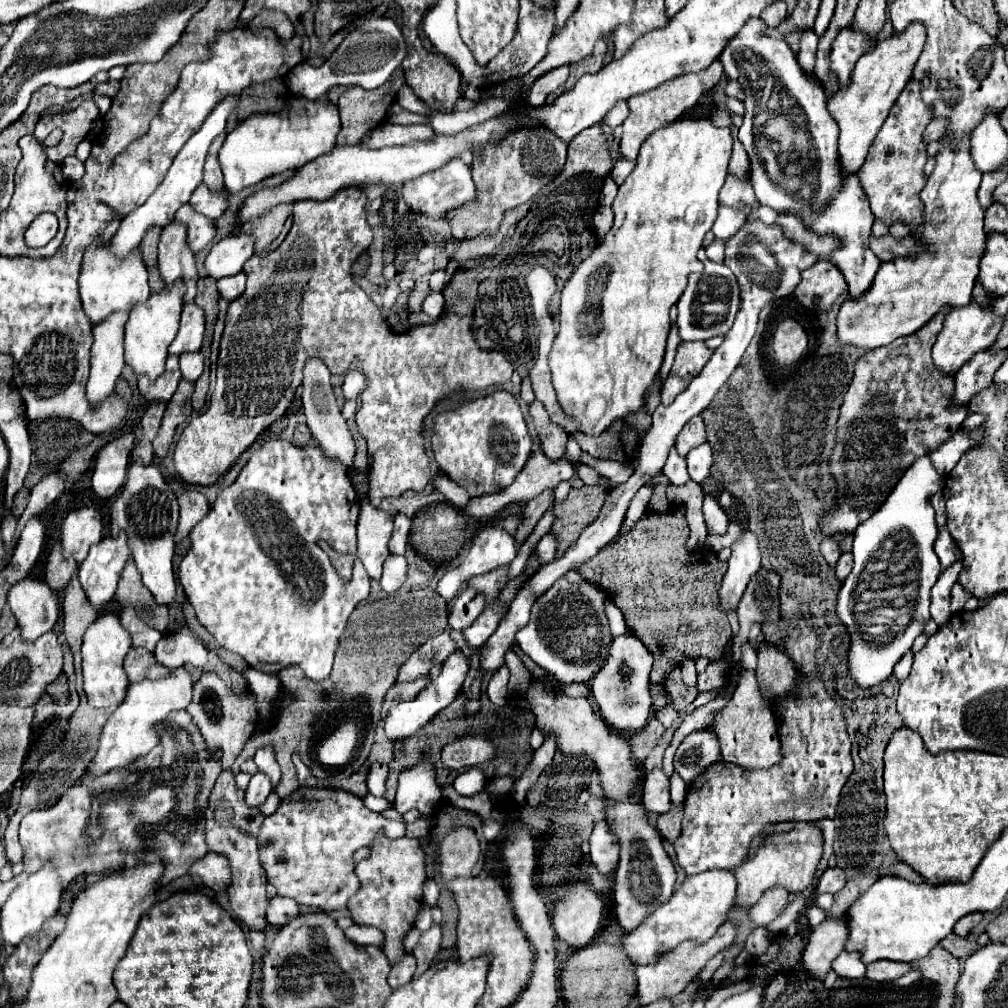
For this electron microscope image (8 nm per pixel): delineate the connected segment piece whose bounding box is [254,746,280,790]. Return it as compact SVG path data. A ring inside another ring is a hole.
M272 746L260 748L260 750L256 752L256 756L254 756L254 762L258 764L258 770L260 770L260 772L264 772L266 776L270 776L272 786L274 786L274 790L276 790L278 780L280 780L280 768L278 768L276 758L274 758L274 748L272 748Z

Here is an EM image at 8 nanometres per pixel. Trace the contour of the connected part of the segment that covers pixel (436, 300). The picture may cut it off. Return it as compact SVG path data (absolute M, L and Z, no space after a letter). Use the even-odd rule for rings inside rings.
M432 292L432 294L424 300L422 310L424 310L428 316L438 318L438 316L442 314L442 310L444 310L444 294L442 294L442 292Z

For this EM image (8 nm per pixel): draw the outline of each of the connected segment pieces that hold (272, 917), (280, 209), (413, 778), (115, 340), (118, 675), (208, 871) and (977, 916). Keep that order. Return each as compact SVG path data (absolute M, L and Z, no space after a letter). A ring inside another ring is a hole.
M276 896L270 900L268 904L268 924L272 926L282 926L282 924L288 924L288 918L292 916L298 916L302 912L300 904L296 904L296 900L292 898L282 898L282 896Z
M278 204L268 212L268 216L260 216L260 220L248 220L248 224L242 224L242 232L250 232L256 238L256 254L260 254L280 232L288 216L292 214L294 204Z
M430 760L420 762L400 774L396 792L396 810L406 814L416 808L424 816L432 816L442 802L442 790L436 782L436 770Z
M112 312L94 326L92 344L92 366L90 380L86 384L88 400L98 404L114 392L114 384L124 368L124 324L128 312Z
M102 614L84 634L82 644L82 668L84 668L84 692L88 696L88 702L94 708L108 708L118 706L126 698L128 690L128 678L122 668L124 656L132 648L132 640L128 630L120 624L120 618L114 614Z
M210 852L206 858L194 862L190 868L190 874L198 874L202 882L212 890L228 890L228 884L232 884L228 858L216 852Z
M980 912L968 914L968 916L964 916L964 918L958 920L958 924L954 926L954 932L956 932L958 936L968 936L968 934L972 932L972 928L974 928L980 920L982 920L982 914L980 914Z

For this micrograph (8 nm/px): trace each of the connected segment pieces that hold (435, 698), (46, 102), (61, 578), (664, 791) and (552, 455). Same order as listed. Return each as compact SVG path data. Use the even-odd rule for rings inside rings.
M458 650L454 652L446 664L442 666L442 672L438 678L434 678L414 700L408 700L408 702L400 702L396 706L390 708L388 716L386 716L386 736L390 740L398 740L398 738L408 738L412 736L418 728L422 728L426 722L430 722L440 710L444 710L460 692L462 684L464 684L464 678L466 678L466 672L468 672L468 664L470 660Z
M98 72L90 82L82 84L82 86L76 86L76 88L56 88L56 86L40 88L32 96L32 106L28 106L28 110L26 110L26 114L30 114L30 116L26 120L36 122L42 110L46 110L50 106L64 106L66 102L70 102L74 98L80 98L84 94L92 94L96 84L102 82L102 80L108 80L108 72Z
M56 544L48 556L48 562L46 562L46 582L50 584L50 588L54 592L58 592L70 582L76 568L78 568L76 560L64 558L60 552L60 544Z
M652 770L646 780L644 780L644 790L642 790L642 802L648 812L654 814L664 814L672 808L670 802L670 792L668 792L668 778L662 770Z
M534 400L530 404L528 414L530 414L532 422L534 422L534 428L538 432L538 438L542 442L542 450L544 450L546 458L552 460L552 462L556 462L562 456L562 452L564 452L564 444L568 442L566 432L560 426L556 426L556 424L550 422L548 412L540 404L540 400Z

